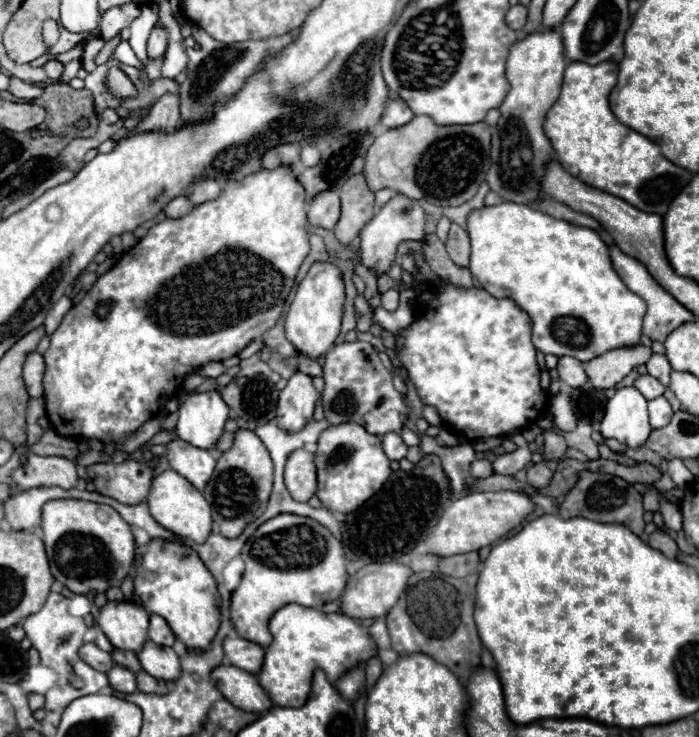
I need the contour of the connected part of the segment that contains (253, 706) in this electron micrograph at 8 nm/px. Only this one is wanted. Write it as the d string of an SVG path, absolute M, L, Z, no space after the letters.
M234 665L216 667L212 671L212 681L220 693L238 709L262 715L274 707L266 691L260 687L256 675L246 673Z

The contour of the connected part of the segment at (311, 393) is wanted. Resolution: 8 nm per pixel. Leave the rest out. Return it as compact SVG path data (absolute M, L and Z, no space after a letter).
M294 373L288 379L288 385L280 391L276 423L286 433L298 433L312 421L318 393L312 385L312 377L304 373Z

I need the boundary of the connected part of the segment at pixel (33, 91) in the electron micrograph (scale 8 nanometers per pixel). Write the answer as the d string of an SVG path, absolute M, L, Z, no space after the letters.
M14 79L10 81L10 93L18 99L26 99L26 101L32 101L36 97L42 95L42 89L38 85L30 85L30 83L24 83L20 79Z

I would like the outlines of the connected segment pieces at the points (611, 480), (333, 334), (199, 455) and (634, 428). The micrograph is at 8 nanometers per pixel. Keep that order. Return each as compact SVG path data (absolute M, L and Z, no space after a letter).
M580 473L578 483L570 489L570 493L564 497L560 505L562 517L586 517L600 523L620 523L626 525L636 535L642 535L644 531L644 507L642 507L642 495L624 479L602 475L602 473Z
M314 263L296 289L296 297L286 315L286 339L306 357L318 359L334 345L340 333L340 319L344 307L344 283L340 271L330 263Z
M182 439L168 443L168 461L176 473L186 477L200 491L206 487L216 465L216 457L212 451L192 447Z
M622 387L608 401L606 415L600 423L606 439L618 439L630 449L644 447L652 427L648 421L648 401L634 387Z

